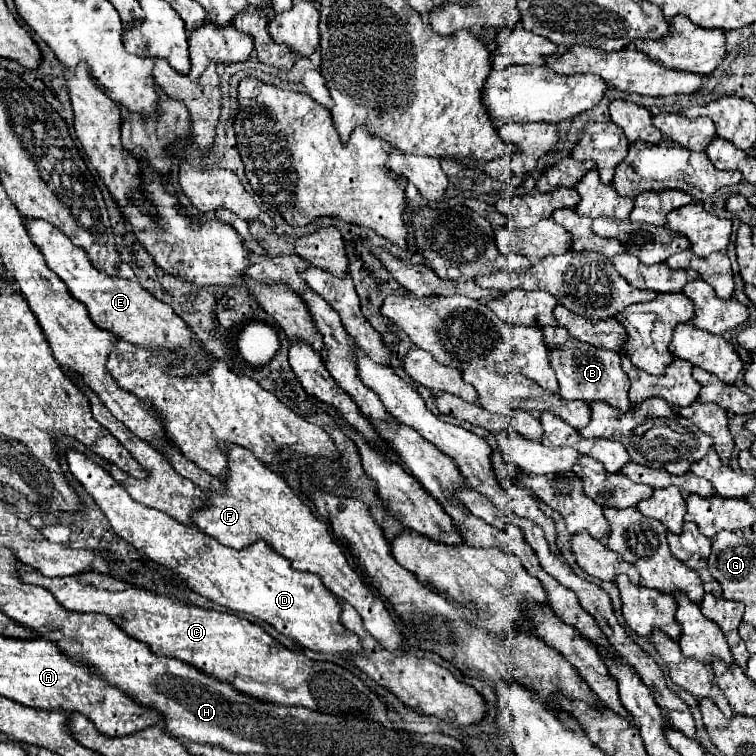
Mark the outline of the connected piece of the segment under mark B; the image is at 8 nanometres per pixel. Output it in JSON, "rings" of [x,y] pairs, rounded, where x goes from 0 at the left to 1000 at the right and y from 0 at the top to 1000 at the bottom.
{"rings":[[[720,431],[717,434],[720,450],[728,458],[728,484],[735,492],[741,516],[738,521],[749,529],[762,529],[770,526],[775,532],[783,529],[796,529],[804,532],[807,537],[828,545],[833,542],[833,529],[831,529],[831,497],[820,484],[820,468],[810,463],[794,463],[778,452],[767,452],[765,447],[754,444],[754,439],[746,431]]]}

